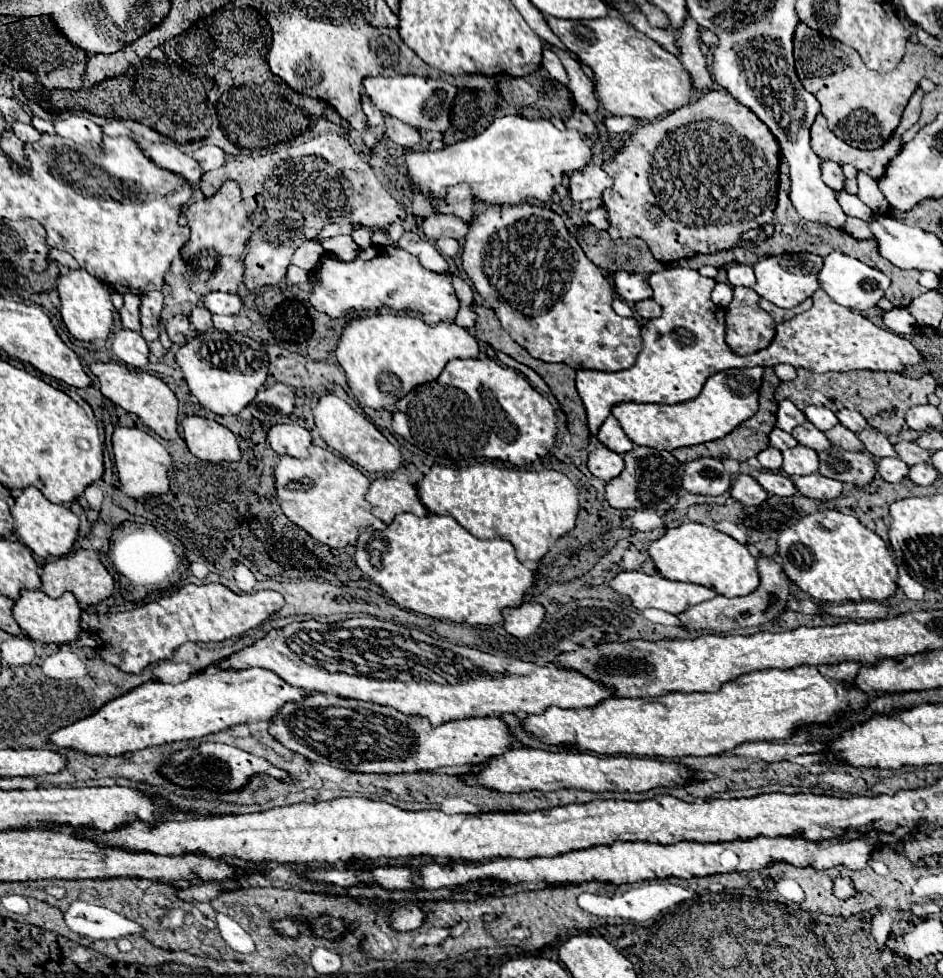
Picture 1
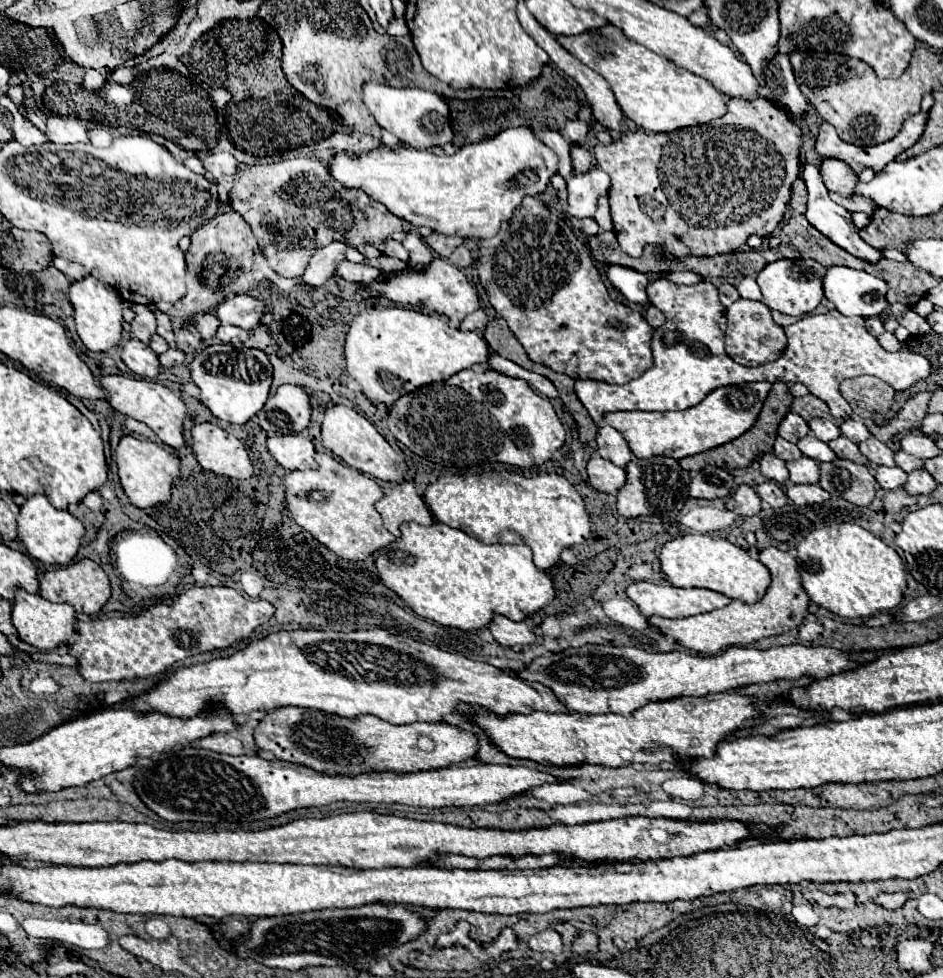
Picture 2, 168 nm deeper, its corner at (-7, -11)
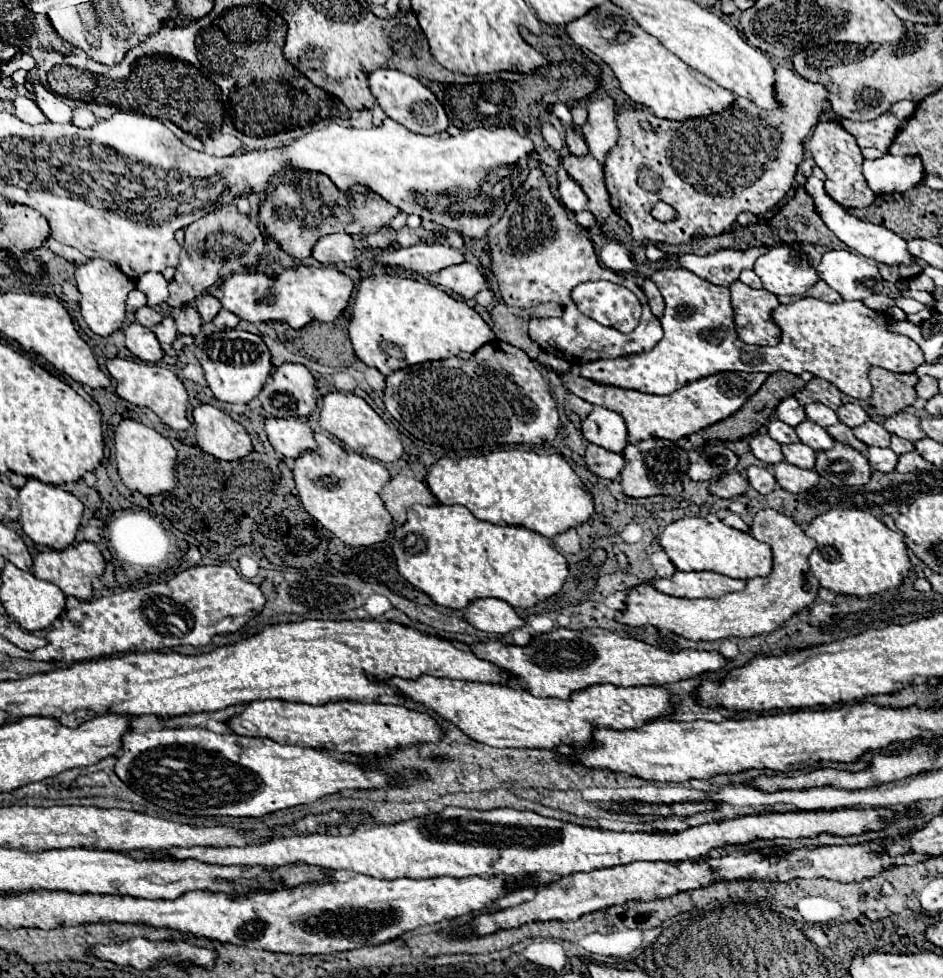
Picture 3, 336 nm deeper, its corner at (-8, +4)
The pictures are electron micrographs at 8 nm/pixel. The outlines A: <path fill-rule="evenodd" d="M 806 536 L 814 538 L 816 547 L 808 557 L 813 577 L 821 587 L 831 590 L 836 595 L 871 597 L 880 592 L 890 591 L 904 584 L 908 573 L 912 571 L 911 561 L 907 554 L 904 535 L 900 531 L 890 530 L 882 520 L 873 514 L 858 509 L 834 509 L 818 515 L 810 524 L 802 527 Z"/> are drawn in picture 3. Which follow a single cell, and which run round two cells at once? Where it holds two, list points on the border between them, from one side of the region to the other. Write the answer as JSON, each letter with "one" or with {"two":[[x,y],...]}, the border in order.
{"A":"one"}

